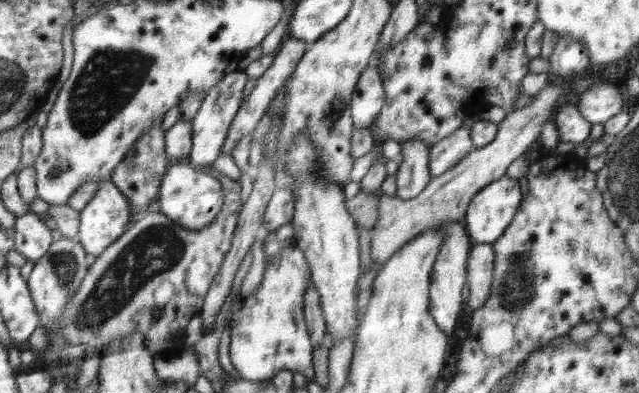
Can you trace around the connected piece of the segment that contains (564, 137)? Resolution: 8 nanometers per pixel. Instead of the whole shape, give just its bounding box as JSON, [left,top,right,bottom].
[553,100,591,145]

